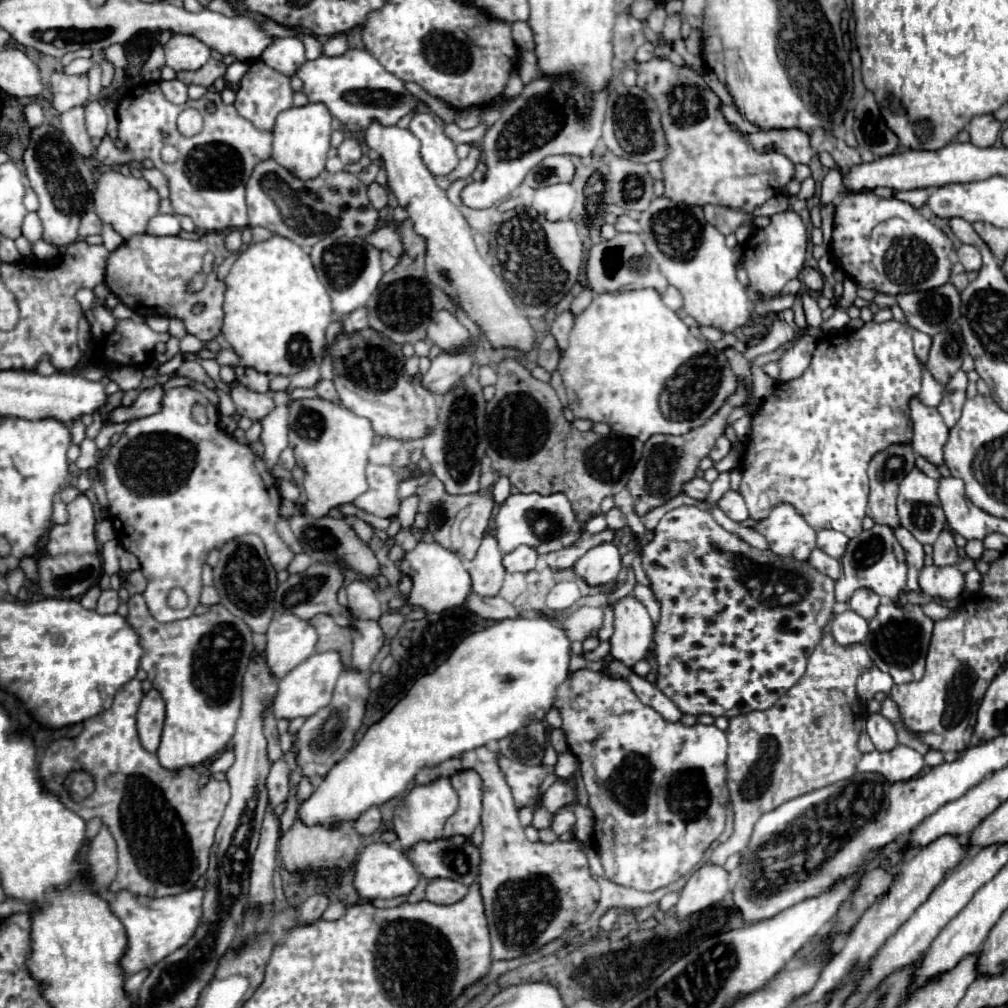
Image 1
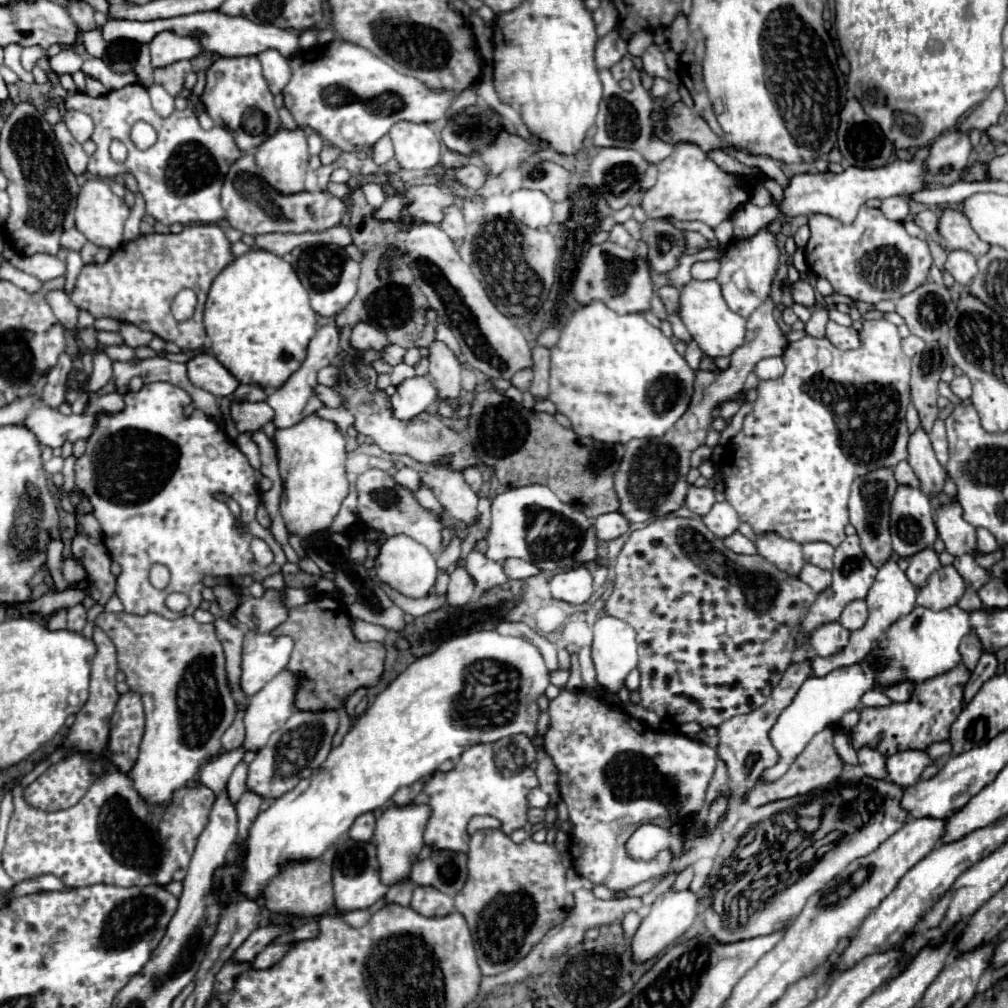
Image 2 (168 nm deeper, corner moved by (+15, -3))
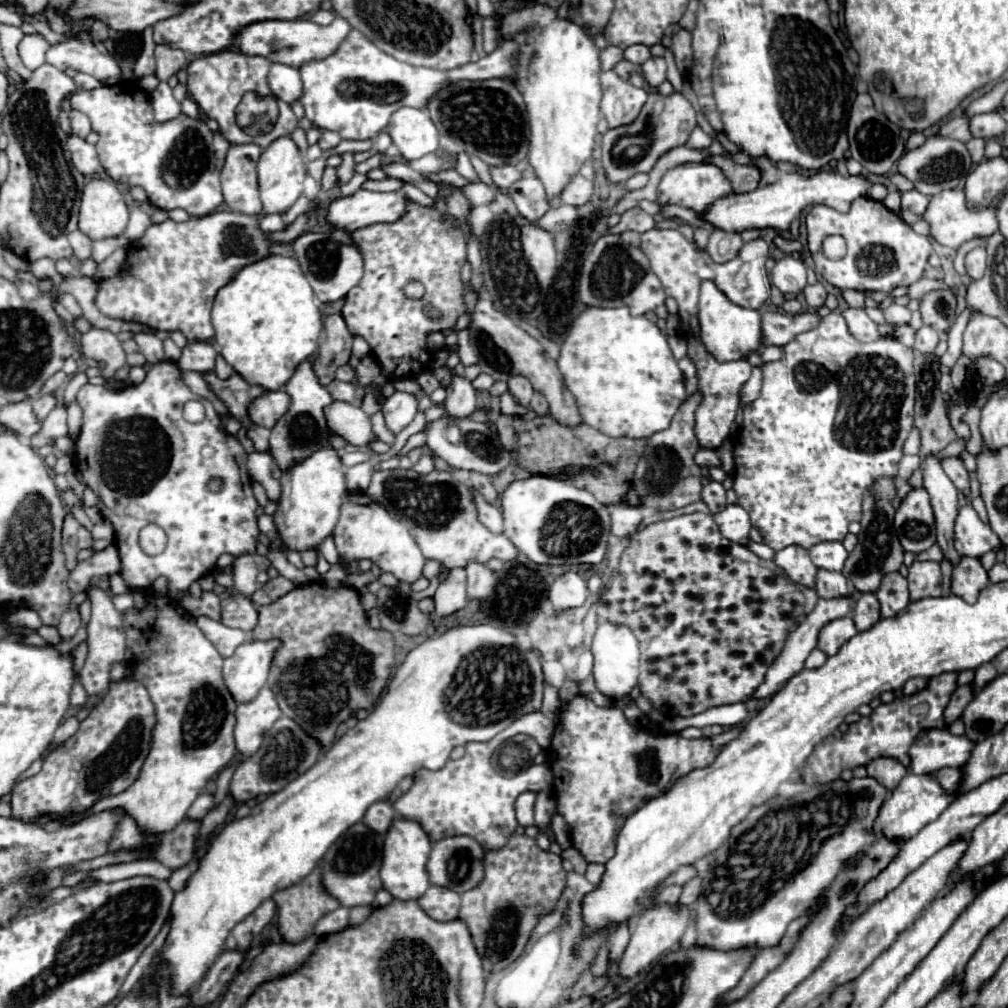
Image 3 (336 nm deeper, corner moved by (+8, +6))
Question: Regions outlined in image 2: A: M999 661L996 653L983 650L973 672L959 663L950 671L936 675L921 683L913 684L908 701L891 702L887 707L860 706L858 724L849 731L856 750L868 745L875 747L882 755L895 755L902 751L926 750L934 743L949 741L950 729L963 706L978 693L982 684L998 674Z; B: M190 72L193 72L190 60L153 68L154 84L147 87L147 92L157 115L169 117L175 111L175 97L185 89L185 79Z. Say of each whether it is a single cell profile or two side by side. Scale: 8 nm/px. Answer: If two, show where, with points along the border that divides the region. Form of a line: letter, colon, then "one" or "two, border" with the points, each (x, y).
A: two, border (971, 672), (963, 689), (962, 702), (964, 704)
B: two, border (154, 83), (160, 84), (174, 98)

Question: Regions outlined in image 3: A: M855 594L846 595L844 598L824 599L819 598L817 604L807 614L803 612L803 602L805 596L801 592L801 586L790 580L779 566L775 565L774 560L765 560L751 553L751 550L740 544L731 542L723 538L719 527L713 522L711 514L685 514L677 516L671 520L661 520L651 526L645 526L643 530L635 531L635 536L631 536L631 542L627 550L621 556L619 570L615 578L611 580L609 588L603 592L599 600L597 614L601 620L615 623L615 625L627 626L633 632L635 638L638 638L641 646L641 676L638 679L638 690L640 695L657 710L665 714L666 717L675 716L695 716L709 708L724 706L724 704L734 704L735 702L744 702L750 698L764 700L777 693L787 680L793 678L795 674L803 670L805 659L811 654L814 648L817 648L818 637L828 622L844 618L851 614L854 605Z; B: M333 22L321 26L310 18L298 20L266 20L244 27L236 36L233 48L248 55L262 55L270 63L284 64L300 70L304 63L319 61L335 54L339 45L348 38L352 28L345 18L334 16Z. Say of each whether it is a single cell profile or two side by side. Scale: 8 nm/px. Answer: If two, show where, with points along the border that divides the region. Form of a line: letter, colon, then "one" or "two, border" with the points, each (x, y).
A: two, border (807, 614), (786, 637), (778, 655), (766, 670), (761, 683), (753, 691), (752, 697)
B: one

